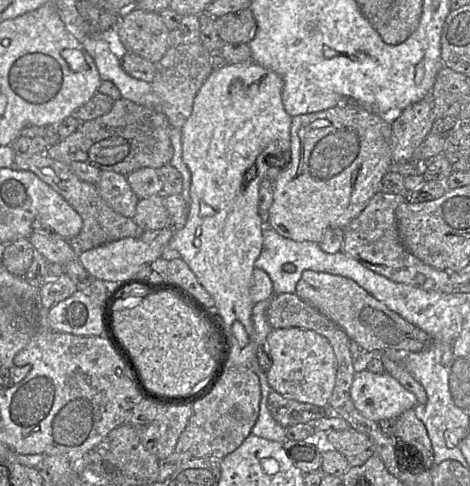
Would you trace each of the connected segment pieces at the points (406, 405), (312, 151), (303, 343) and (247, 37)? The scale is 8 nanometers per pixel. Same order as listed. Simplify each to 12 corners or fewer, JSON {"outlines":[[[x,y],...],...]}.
{"outlines":[[[386,372],[355,373],[350,397],[375,422],[397,419],[418,404]],[[358,105],[292,118],[268,222],[319,243],[392,168],[390,120]],[[303,328],[266,337],[272,390],[329,407],[336,357]],[[249,8],[215,18],[224,43],[249,44],[256,20]]]}

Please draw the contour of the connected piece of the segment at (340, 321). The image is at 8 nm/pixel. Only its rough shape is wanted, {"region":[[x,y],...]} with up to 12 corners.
{"region":[[306,270],[297,296],[365,351],[431,337],[350,278]]}

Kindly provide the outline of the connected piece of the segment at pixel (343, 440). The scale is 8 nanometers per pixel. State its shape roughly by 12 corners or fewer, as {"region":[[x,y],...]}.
{"region":[[351,428],[328,432],[327,445],[351,467],[375,454],[372,440]]}

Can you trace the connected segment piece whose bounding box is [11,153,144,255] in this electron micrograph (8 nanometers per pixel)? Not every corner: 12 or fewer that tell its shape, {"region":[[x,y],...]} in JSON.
{"region":[[16,153],[30,171],[80,215],[68,240],[80,255],[144,232],[114,211],[96,186],[45,153]]}

